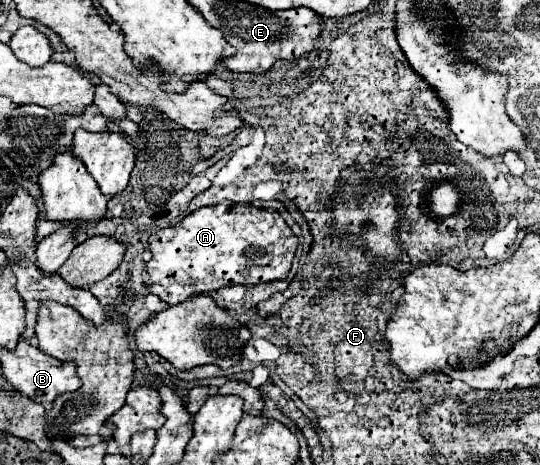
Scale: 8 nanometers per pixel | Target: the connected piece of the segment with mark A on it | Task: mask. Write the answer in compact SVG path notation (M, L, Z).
M221 202L215 206L199 208L191 214L187 214L179 224L157 230L149 236L149 250L151 260L147 262L147 290L155 296L159 296L169 306L187 300L193 294L211 292L229 284L261 284L285 278L291 270L291 260L297 250L297 236L291 232L291 228L285 224L285 220L275 210L267 208L255 208L249 204L233 204L233 202Z

